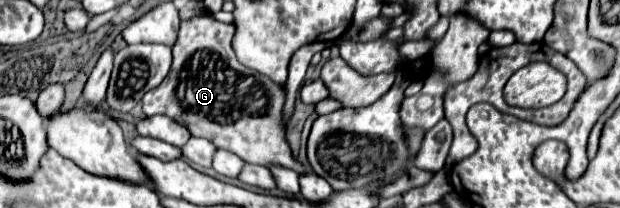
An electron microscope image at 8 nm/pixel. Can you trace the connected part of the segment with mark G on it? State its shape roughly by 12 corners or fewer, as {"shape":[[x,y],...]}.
{"shape":[[182,21],[142,99],[260,165],[290,153],[284,89],[238,63],[232,25]]}

